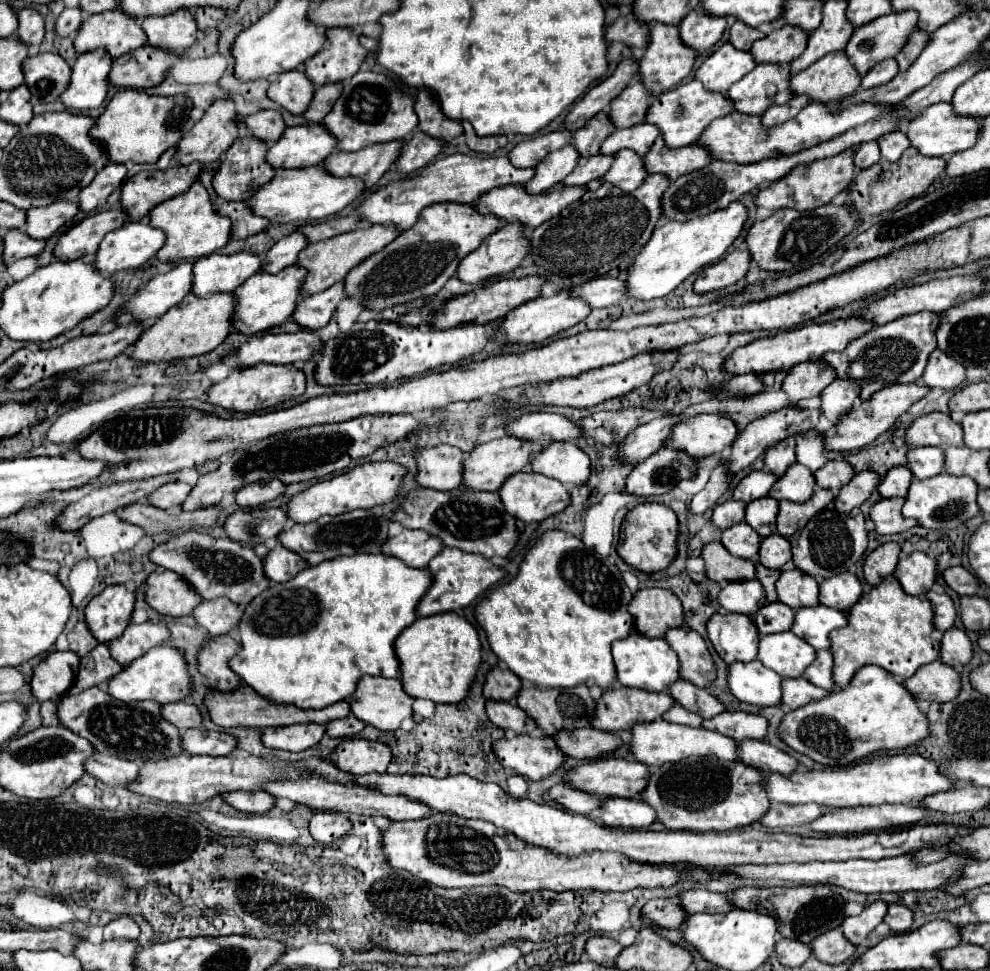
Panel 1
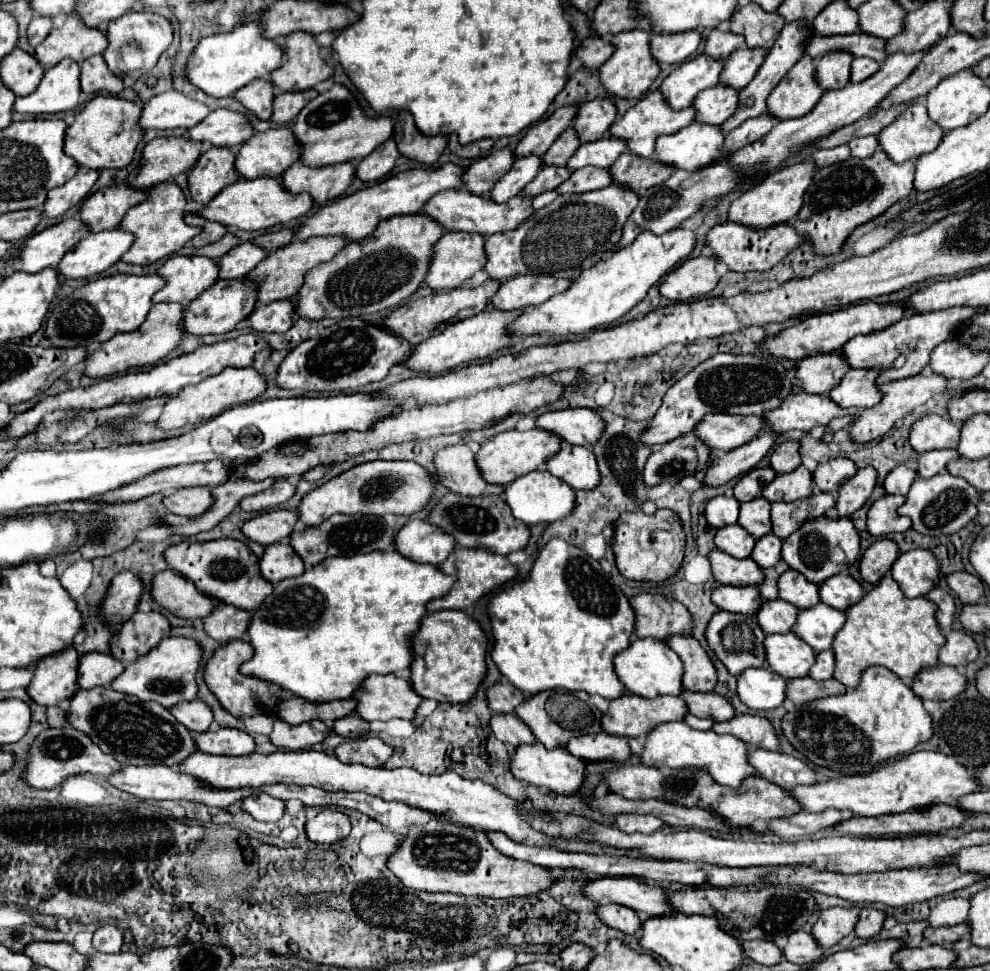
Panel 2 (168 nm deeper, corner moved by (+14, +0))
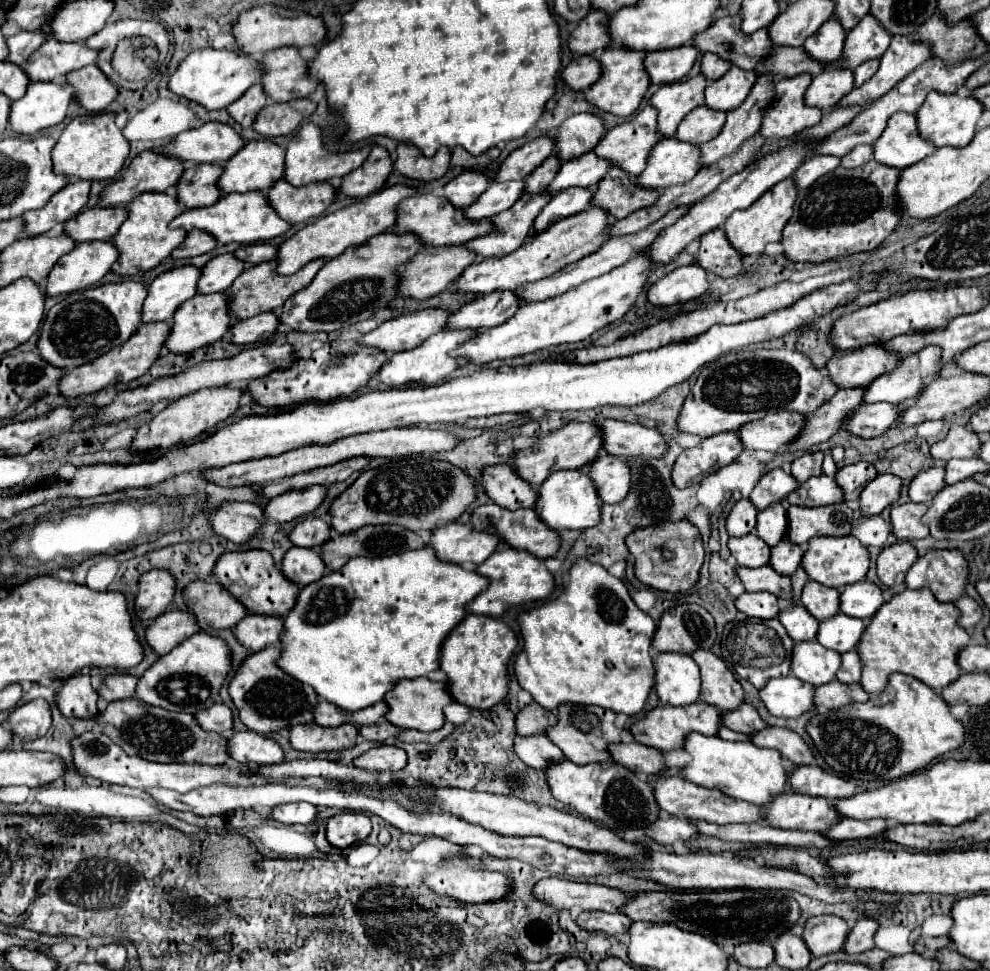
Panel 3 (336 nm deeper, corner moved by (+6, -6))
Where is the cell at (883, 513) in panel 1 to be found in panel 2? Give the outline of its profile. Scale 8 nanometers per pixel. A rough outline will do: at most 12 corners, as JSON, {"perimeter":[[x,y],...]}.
{"perimeter":[[904,496],[876,500],[868,512],[868,532],[906,532],[912,522],[898,514]]}

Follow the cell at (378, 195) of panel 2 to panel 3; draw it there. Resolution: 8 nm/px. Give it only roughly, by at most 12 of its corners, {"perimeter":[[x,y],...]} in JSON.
{"perimeter":[[396,184],[300,228],[278,252],[278,274],[394,228]]}

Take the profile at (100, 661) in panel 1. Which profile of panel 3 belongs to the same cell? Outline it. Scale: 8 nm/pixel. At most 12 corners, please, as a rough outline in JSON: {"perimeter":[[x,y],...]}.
{"perimeter":[[110,674],[96,692],[106,702],[134,696],[138,678]]}

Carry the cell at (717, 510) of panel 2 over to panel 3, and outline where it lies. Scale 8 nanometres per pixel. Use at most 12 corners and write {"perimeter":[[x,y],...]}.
{"perimeter":[[746,498],[726,516],[730,536],[754,532],[758,510]]}

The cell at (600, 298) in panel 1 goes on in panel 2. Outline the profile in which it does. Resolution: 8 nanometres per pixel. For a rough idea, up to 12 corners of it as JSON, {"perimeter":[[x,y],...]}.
{"perimeter":[[516,276],[500,284],[490,306],[522,310],[564,292],[568,280]]}

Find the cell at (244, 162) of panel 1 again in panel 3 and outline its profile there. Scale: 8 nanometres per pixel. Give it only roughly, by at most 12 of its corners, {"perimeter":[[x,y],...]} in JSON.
{"perimeter":[[218,164],[188,166],[178,202],[204,208],[222,196]]}

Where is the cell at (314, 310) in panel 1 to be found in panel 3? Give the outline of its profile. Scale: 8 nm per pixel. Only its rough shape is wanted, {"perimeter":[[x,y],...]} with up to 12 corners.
{"perimeter":[[276,312],[236,320],[234,344],[270,340],[280,326]]}

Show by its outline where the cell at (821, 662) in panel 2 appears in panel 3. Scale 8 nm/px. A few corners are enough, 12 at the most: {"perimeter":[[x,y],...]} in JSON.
{"perimeter":[[856,652],[842,654],[836,680],[854,684],[860,680]]}

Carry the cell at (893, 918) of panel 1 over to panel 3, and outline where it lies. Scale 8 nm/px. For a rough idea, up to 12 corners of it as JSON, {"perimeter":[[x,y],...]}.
{"perimeter":[[862,918],[852,928],[844,950],[848,954],[874,948],[876,920]]}

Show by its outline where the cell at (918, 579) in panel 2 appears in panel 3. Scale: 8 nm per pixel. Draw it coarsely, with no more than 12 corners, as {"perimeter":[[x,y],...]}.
{"perimeter":[[930,550],[906,574],[940,602],[964,596],[968,568],[958,550]]}

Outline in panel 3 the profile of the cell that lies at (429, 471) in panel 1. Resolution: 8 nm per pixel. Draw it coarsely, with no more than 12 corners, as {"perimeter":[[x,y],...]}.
{"perimeter":[[510,464],[484,466],[480,484],[502,508],[536,504]]}

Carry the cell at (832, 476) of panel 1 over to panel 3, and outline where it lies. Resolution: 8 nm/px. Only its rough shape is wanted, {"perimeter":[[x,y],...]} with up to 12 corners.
{"perimeter":[[870,462],[838,468],[844,502],[856,502],[878,472]]}

